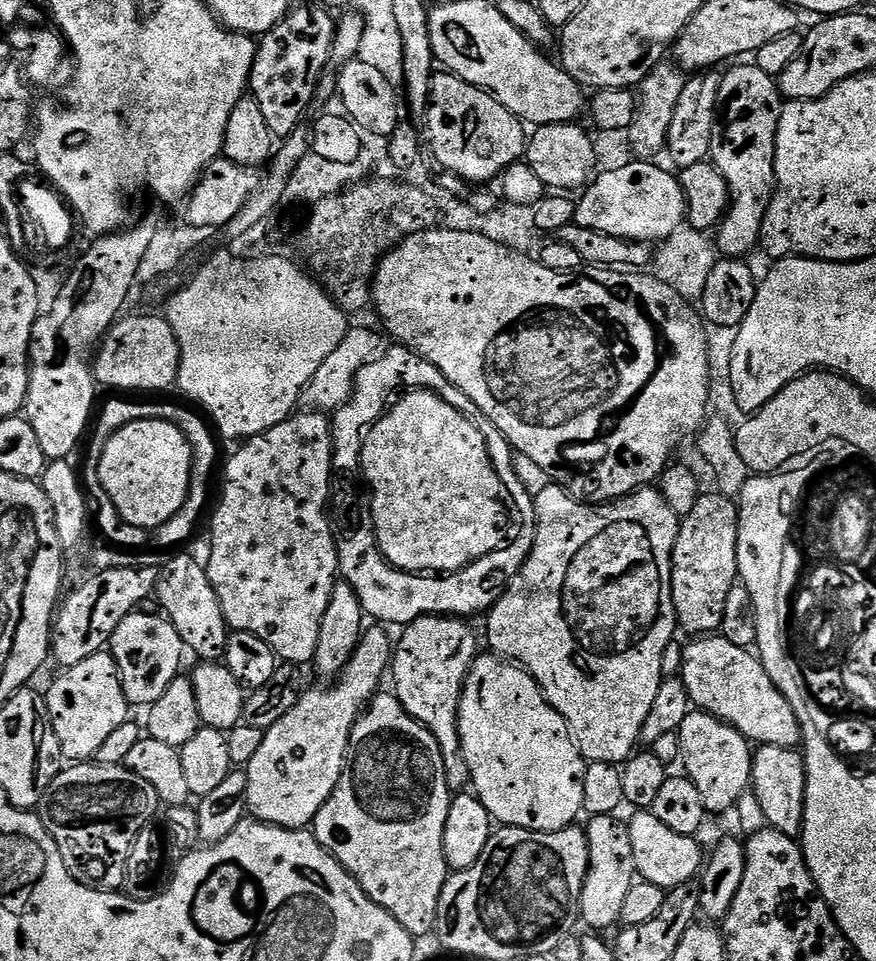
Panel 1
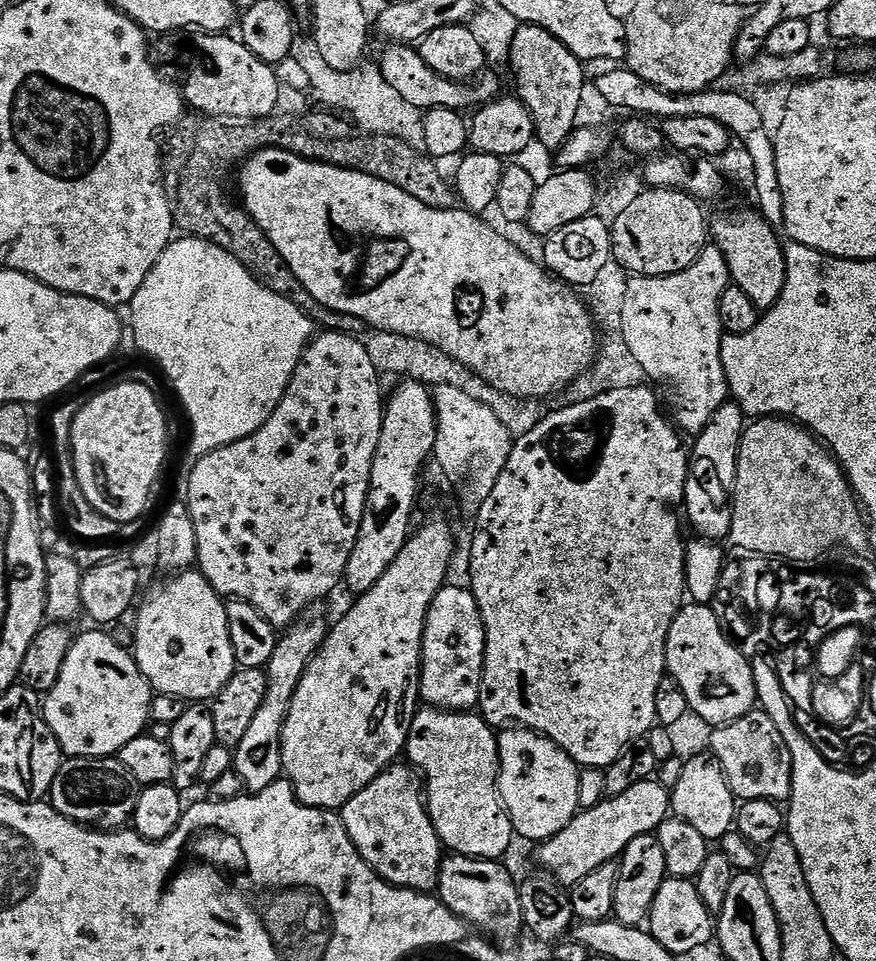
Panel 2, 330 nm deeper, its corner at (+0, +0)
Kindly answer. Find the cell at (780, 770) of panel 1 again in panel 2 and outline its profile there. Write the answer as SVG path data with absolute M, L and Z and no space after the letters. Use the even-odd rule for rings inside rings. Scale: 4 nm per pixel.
M753 710L712 733L711 755L722 766L737 801L792 799L792 755L782 738L782 730L762 710Z

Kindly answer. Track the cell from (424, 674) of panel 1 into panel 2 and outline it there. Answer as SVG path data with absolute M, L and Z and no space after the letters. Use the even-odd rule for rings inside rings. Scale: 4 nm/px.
M447 586L430 602L424 619L424 641L420 651L420 698L427 707L441 708L444 712L466 712L480 702L480 687L484 681L484 651L486 634L478 602L471 587L454 589Z

